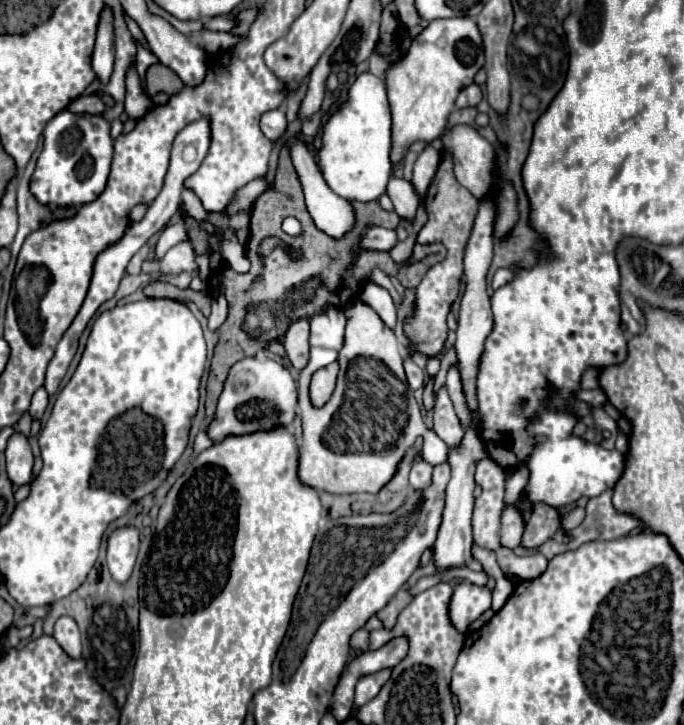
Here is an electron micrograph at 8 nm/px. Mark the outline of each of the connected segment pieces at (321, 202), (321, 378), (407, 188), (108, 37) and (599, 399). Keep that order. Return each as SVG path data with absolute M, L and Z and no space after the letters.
M293 142L291 156L293 156L291 160L293 160L295 168L297 168L299 180L301 180L301 184L303 184L305 204L307 204L307 210L309 210L313 222L317 224L319 230L323 230L323 232L329 234L331 238L341 238L341 236L343 236L347 230L351 230L353 224L355 224L355 216L353 216L351 204L349 204L345 198L341 198L341 196L337 196L335 192L331 192L331 188L329 188L327 182L323 180L319 168L317 168L317 164L315 164L315 160L313 160L313 156L309 154L309 150L307 150L305 144Z
M333 362L325 368L319 368L313 378L311 378L311 386L309 386L309 394L311 394L311 404L315 408L323 406L331 394L333 394L333 388L335 388L335 378L337 378L337 372L339 372L339 364Z
M391 176L389 184L387 184L387 194L395 206L395 212L405 218L405 228L411 226L411 220L415 216L417 204L419 204L419 196L415 196L411 182L403 180L403 178L395 178Z
M105 8L99 30L97 30L97 42L93 50L93 72L97 74L97 80L101 84L107 84L113 74L113 26L111 26L111 10Z
M580 389L575 393L575 397L577 400L584 401L591 406L603 406L607 401L607 397L601 389Z

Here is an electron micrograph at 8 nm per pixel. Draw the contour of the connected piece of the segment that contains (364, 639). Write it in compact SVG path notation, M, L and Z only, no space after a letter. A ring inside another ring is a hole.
M361 628L359 632L355 632L355 636L351 636L351 646L365 652L369 650L369 632L365 628Z

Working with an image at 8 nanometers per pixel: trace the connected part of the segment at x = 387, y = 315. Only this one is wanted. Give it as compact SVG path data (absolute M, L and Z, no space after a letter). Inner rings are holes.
M365 282L361 288L361 300L371 304L371 308L375 308L375 312L379 312L379 316L383 318L383 322L393 328L397 322L397 314L395 314L395 302L389 294L387 288L375 284L375 282Z

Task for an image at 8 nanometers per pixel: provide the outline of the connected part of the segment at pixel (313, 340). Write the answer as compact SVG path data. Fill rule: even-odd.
M331 304L323 306L321 312L309 316L309 344L339 350L343 346L343 330L345 330L345 316L341 308Z

